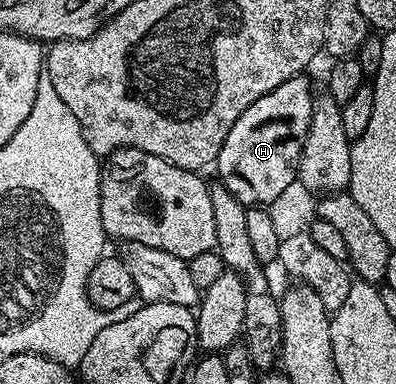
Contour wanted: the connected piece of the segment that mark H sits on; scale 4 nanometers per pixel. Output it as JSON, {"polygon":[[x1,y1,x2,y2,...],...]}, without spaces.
{"polygon":[[298,75,287,79,287,83,279,83,275,91,267,91,239,119,235,119,235,127,227,131,227,139,223,139,221,150,215,162,215,170,219,176,219,183,239,199,239,203,246,207,268,207,272,201,290,184,297,180,297,164,301,162,301,144,305,141,307,131,311,127,311,115,315,93,309,90,308,76]]}

